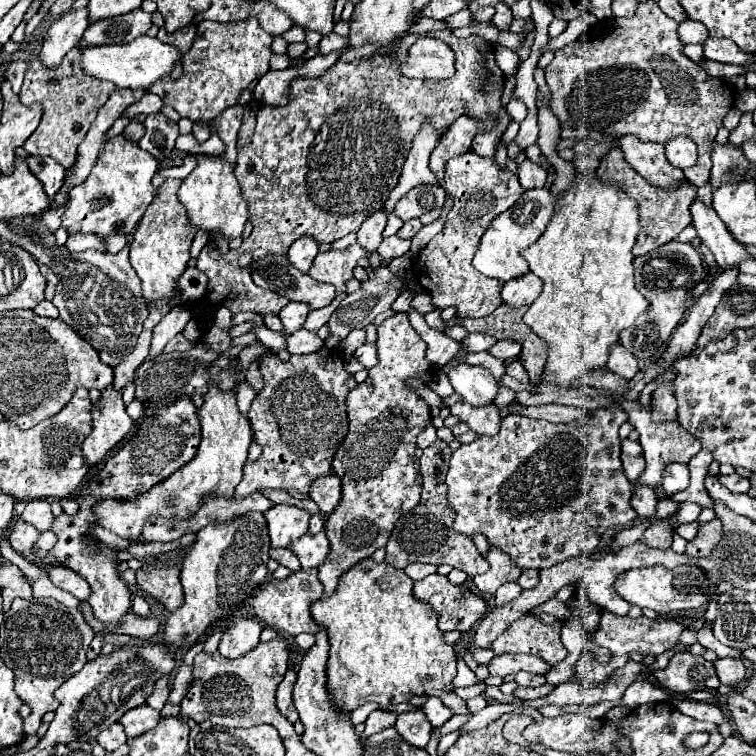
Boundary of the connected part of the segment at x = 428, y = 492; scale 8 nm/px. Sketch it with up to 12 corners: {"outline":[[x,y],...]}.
{"outline":[[423,450],[423,494],[387,542],[385,562],[487,572],[471,538],[453,530],[443,482],[451,450]]}

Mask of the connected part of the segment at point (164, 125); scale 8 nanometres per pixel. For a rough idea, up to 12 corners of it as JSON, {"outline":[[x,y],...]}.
{"outline":[[149,114],[139,146],[155,158],[173,156],[177,122]]}

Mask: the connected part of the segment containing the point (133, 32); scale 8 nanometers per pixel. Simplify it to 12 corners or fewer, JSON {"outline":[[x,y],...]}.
{"outline":[[129,14],[89,24],[83,42],[127,44],[151,28],[151,14]]}

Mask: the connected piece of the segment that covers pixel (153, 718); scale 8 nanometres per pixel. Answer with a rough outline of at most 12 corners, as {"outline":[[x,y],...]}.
{"outline":[[143,704],[123,714],[127,738],[153,730],[161,714]]}

